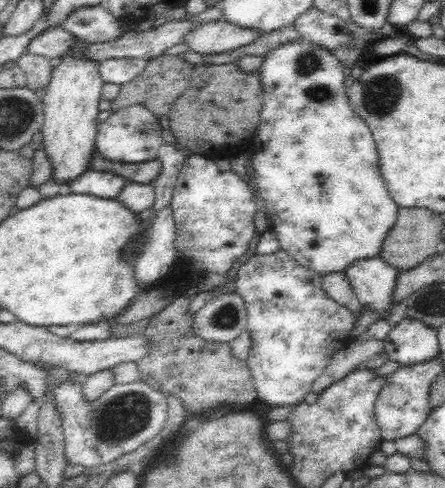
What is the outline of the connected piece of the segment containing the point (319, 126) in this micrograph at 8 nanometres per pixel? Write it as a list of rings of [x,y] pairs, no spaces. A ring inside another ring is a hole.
[[[298,37],[296,40],[279,44],[266,51],[257,72],[263,92],[263,105],[259,112],[259,123],[256,126],[257,134],[251,149],[254,157],[255,183],[274,221],[275,226],[272,230],[279,239],[280,248],[285,250],[298,264],[307,266],[320,274],[336,271],[342,273],[345,266],[358,261],[359,258],[376,257],[379,246],[386,238],[386,234],[389,234],[394,222],[396,222],[397,212],[400,208],[390,199],[390,194],[386,191],[386,186],[382,182],[381,173],[378,172],[380,170],[378,152],[373,134],[369,126],[357,114],[354,114],[352,107],[349,105],[348,88],[344,86],[344,68],[345,66],[332,51],[322,48],[312,41]]]

